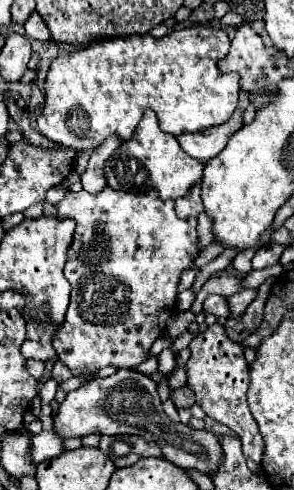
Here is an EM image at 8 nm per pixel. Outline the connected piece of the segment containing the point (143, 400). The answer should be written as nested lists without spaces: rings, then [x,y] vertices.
[[[118,370],[108,378],[94,378],[80,386],[74,392],[68,392],[64,402],[58,408],[58,414],[52,416],[52,428],[60,438],[82,438],[88,434],[132,434],[144,436],[150,442],[158,442],[162,456],[182,468],[198,470],[200,474],[214,474],[218,462],[222,460],[222,446],[212,432],[192,430],[186,424],[172,422],[160,404],[156,392],[156,382],[134,370]]]

